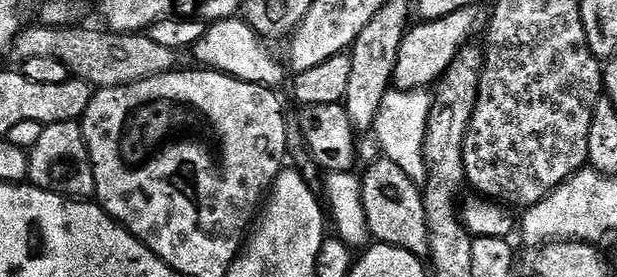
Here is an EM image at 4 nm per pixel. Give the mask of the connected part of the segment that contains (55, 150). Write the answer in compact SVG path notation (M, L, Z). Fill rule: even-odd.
M60 121L47 123L42 128L40 141L36 141L30 152L30 177L33 186L48 193L63 195L66 199L90 201L95 198L96 177L88 153L88 141L82 132L81 122Z

